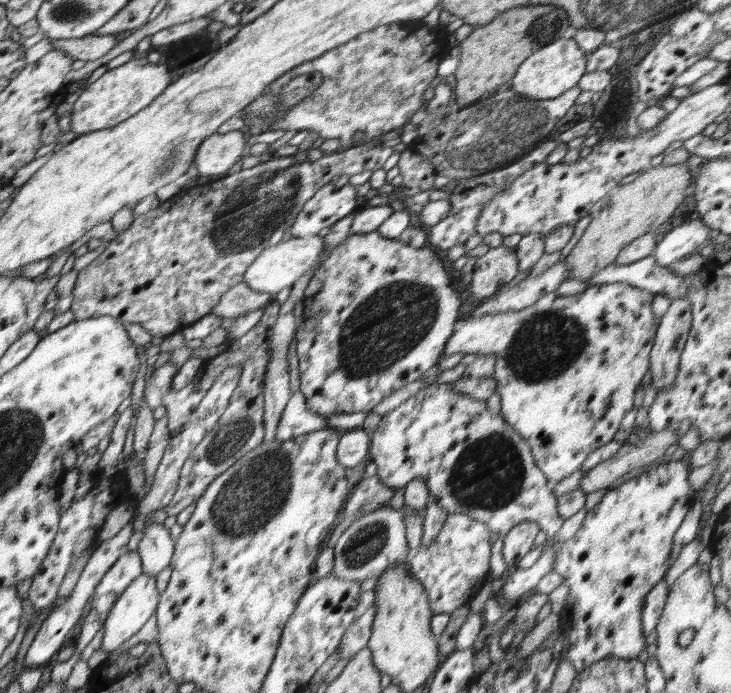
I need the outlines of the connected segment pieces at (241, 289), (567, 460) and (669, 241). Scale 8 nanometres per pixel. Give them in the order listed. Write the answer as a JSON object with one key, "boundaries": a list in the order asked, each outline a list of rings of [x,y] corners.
{"boundaries":[[[[242,282],[224,293],[218,304],[212,308],[211,313],[235,319],[237,316],[246,314],[246,311],[264,308],[272,300],[274,300],[273,295],[254,291]]],[[[626,283],[602,284],[600,286],[591,286],[586,291],[573,296],[558,296],[555,291],[548,292],[541,296],[534,304],[522,310],[510,310],[504,312],[490,312],[478,318],[470,318],[464,321],[458,330],[452,333],[449,340],[446,341],[442,351],[441,358],[464,352],[466,354],[487,355],[495,354],[497,356],[495,362],[495,371],[492,376],[497,382],[495,392],[500,394],[502,418],[528,443],[531,448],[536,466],[546,476],[551,484],[556,484],[560,480],[564,480],[570,476],[572,472],[582,466],[589,454],[597,448],[603,447],[613,440],[614,434],[619,430],[620,422],[626,412],[637,408],[640,398],[640,380],[644,378],[644,374],[648,372],[648,354],[651,353],[653,340],[657,326],[654,325],[654,313],[652,313],[651,302],[654,298],[648,290],[642,290],[630,286]]],[[[699,219],[686,220],[679,226],[666,233],[660,242],[657,242],[653,255],[656,264],[660,266],[673,265],[686,254],[692,253],[709,241],[710,228]]]]}

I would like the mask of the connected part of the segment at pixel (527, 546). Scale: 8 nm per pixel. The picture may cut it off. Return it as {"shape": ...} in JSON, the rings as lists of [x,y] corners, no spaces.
{"shape":[[[522,522],[508,531],[504,538],[502,556],[507,568],[518,565],[519,561],[533,549],[534,541],[540,531],[536,522]]]}

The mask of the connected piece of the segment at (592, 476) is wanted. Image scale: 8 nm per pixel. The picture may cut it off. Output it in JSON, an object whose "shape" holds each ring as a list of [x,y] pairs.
{"shape":[[[672,426],[661,431],[653,431],[642,442],[630,440],[618,445],[615,455],[582,476],[578,489],[586,495],[610,488],[619,477],[632,469],[642,467],[658,457],[679,440],[677,427]]]}

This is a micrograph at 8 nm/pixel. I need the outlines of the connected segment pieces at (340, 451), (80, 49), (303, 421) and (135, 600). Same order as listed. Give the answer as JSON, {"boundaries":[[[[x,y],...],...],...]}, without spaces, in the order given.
{"boundaries":[[[[364,428],[342,431],[337,446],[337,461],[346,468],[354,468],[362,461],[369,460],[371,435]]],[[[113,35],[84,36],[84,38],[72,38],[72,40],[51,40],[52,49],[68,52],[70,57],[77,60],[102,61],[105,54],[120,44]]],[[[299,390],[291,393],[278,423],[276,440],[284,442],[309,432],[328,428],[326,417],[312,412],[306,406],[306,401]]],[[[142,573],[116,599],[104,624],[101,648],[109,654],[146,624],[156,613],[159,596],[155,576]]]]}

